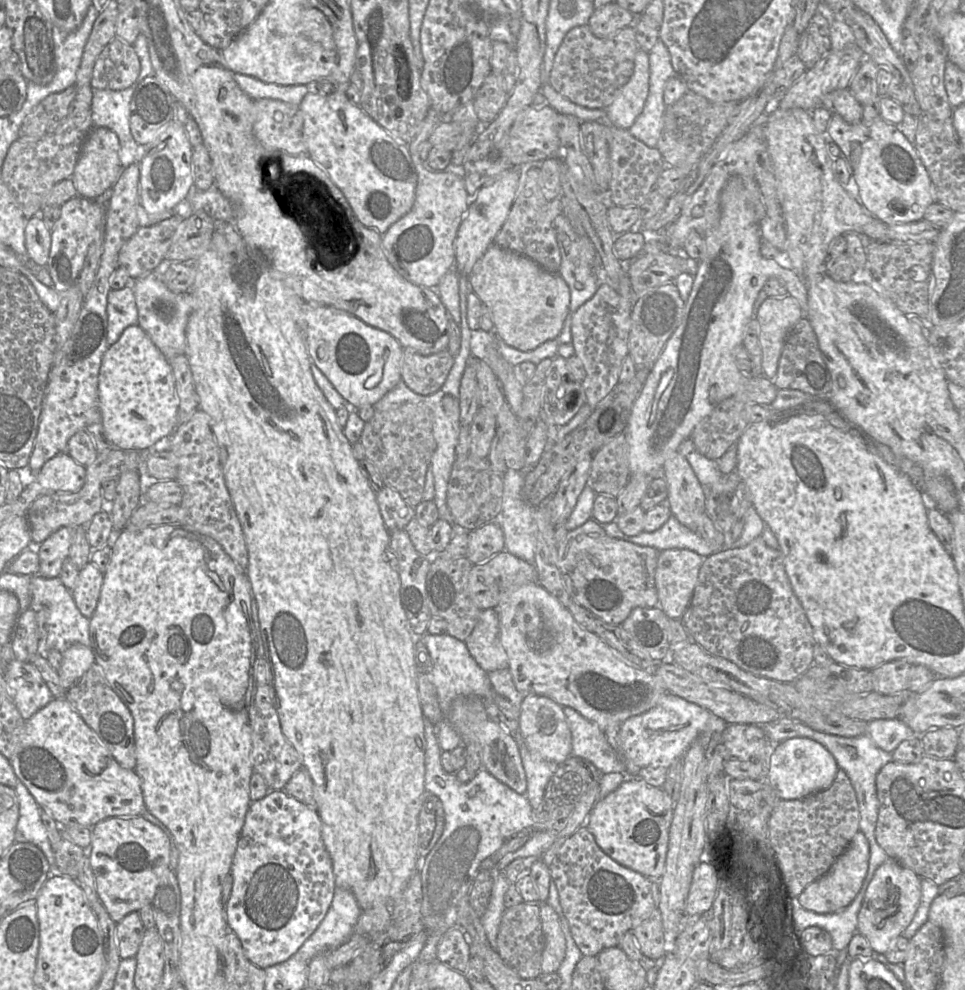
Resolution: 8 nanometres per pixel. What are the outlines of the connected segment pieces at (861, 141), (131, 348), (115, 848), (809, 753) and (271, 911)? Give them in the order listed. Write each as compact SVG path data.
M832 115L826 132L847 160L852 178L858 186L858 200L874 217L882 222L895 225L924 219L928 208L935 202L933 183L914 146L909 143L895 124L878 117L872 124L847 123L840 115Z
M138 325L127 327L118 341L105 352L98 377L98 398L104 434L112 447L124 451L148 450L177 427L179 400L170 361Z
M142 816L110 817L91 828L91 845L87 854L92 868L97 895L115 923L127 914L138 912L152 903L163 874L169 870L170 844L165 833Z
M794 737L774 745L767 757L766 780L780 800L797 800L828 789L839 770L833 755L820 743Z
M269 790L264 798L251 802L248 808L233 856L230 873L233 883L230 896L225 905L225 920L228 930L235 933L241 941L244 954L248 960L263 970L275 964L283 963L293 957L320 925L332 903L336 889L335 878L331 858L322 841L321 827L322 823L315 808L301 803L296 798L286 794L283 790Z

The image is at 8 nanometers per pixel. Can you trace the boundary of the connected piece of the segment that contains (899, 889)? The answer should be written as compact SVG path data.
M889 859L881 864L874 873L869 883L861 908L858 913L857 932L863 935L869 942L874 952L885 954L892 943L902 935L911 923L921 899L921 878L911 869L900 862Z

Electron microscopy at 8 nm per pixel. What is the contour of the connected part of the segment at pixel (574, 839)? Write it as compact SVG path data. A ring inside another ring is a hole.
M583 825L564 841L548 868L572 937L583 956L597 956L604 949L617 946L624 933L647 919L659 903L658 880L648 879L617 863L603 852Z

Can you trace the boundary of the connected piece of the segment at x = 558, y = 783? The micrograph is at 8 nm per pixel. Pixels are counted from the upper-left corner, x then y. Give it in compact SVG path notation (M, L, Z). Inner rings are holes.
M569 756L564 762L558 764L556 772L549 779L540 808L532 810L532 825L510 836L501 848L481 862L480 869L489 870L507 853L514 852L522 847L536 832L560 832L566 825L568 818L575 809L581 797L592 787L600 784L602 773L589 761Z

